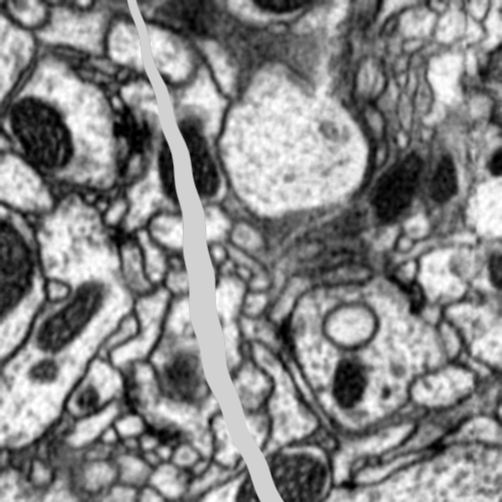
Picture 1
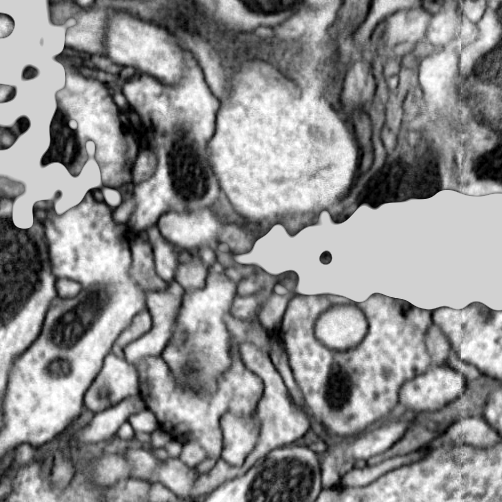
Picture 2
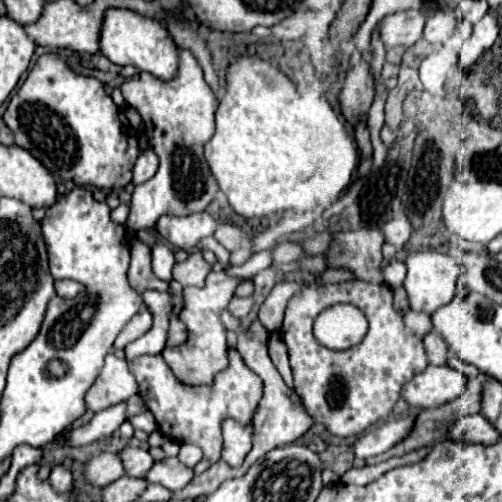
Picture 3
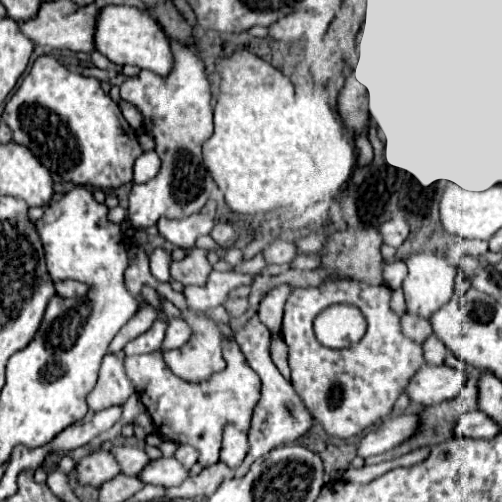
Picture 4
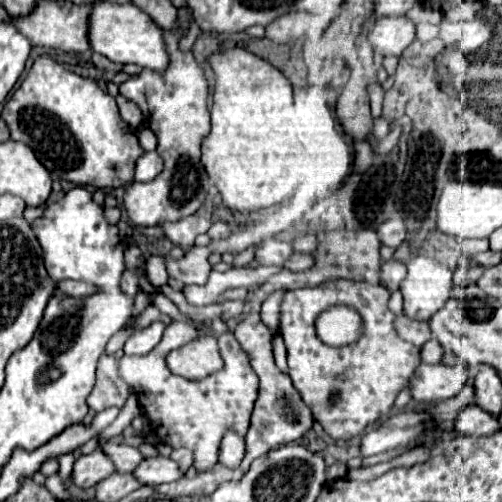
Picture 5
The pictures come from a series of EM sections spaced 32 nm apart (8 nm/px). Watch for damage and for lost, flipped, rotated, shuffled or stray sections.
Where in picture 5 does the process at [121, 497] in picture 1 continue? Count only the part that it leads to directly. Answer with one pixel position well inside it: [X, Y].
[114, 488]

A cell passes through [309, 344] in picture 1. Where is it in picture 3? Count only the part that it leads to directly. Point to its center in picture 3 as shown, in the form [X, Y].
[345, 392]

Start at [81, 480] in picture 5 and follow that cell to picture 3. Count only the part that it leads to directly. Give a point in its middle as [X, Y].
[101, 470]

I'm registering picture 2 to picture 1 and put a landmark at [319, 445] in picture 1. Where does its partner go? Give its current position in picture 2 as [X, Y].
[309, 448]

